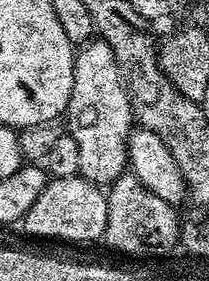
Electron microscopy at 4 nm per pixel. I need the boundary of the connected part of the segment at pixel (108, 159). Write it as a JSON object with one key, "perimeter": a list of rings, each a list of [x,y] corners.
{"perimeter":[[[91,40],[77,47],[74,56],[72,96],[66,105],[65,129],[76,140],[80,152],[78,174],[95,186],[109,187],[127,169],[126,140],[132,129],[130,97],[122,86],[122,77],[112,56],[112,48],[101,40]]]}

